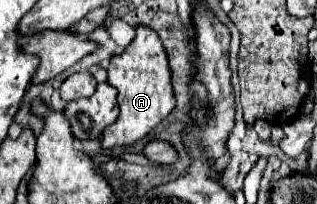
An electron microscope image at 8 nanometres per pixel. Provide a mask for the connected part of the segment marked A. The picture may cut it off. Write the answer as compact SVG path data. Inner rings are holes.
M139 26L135 40L121 54L109 60L107 82L119 92L117 100L119 100L121 114L117 122L107 126L107 130L103 132L101 138L103 150L111 150L113 146L133 146L135 142L143 140L175 108L167 54L161 46L159 36L147 26Z

